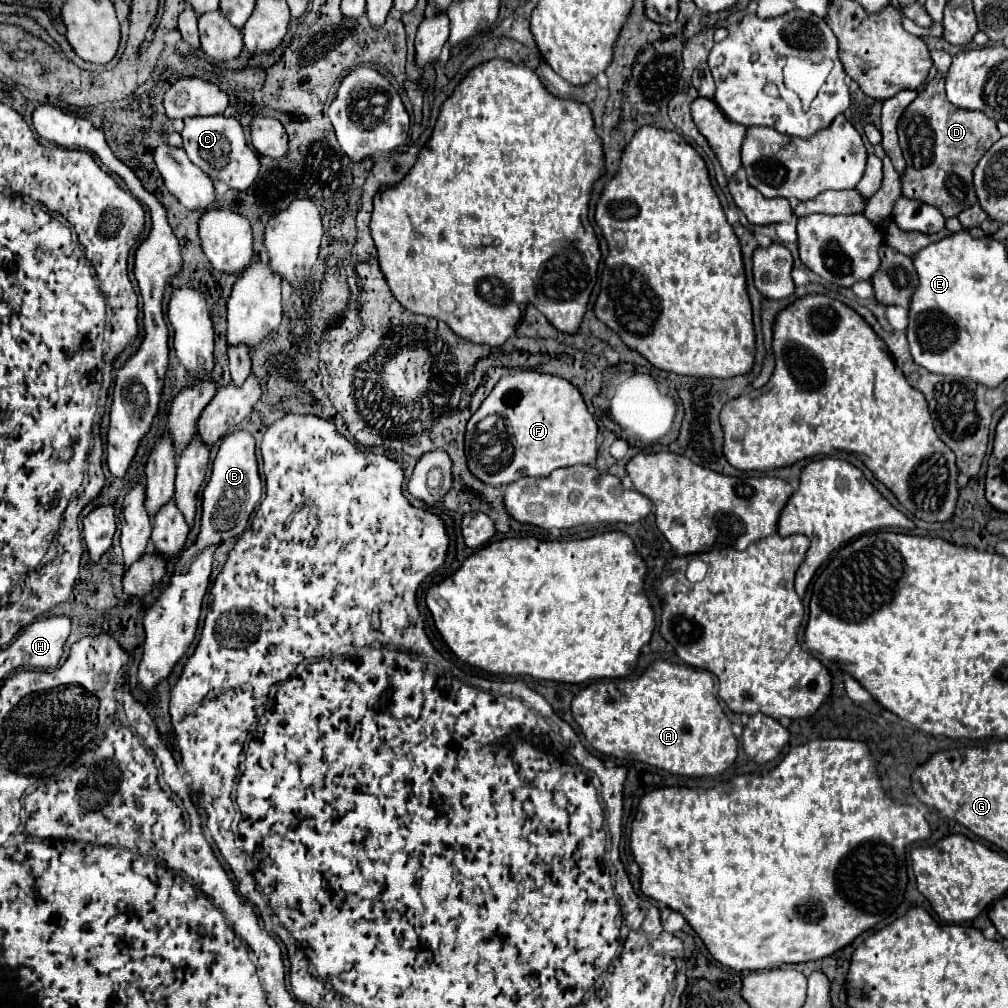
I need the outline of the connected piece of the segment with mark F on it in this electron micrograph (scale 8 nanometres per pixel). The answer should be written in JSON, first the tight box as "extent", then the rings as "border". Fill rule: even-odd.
{"extent":[465,372,599,486],"border":[[[519,372],[513,376],[503,376],[493,392],[485,398],[481,408],[471,416],[467,424],[467,436],[465,436],[465,454],[469,462],[469,470],[473,476],[477,476],[481,482],[489,486],[503,486],[519,480],[521,476],[549,476],[557,468],[575,466],[575,464],[587,464],[593,466],[597,460],[597,434],[599,426],[595,418],[589,414],[587,404],[569,380],[553,374],[543,372]],[[489,416],[495,416],[493,424],[487,432],[479,432],[477,424]]]}

